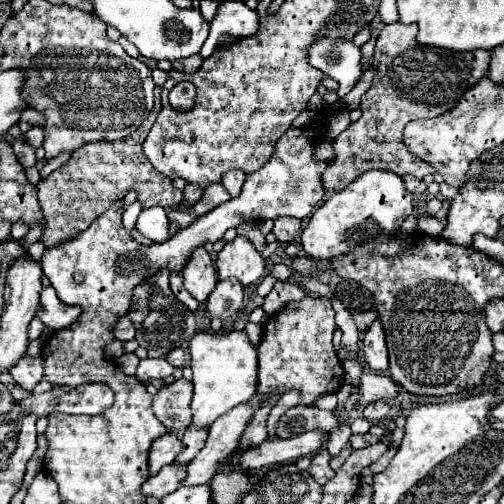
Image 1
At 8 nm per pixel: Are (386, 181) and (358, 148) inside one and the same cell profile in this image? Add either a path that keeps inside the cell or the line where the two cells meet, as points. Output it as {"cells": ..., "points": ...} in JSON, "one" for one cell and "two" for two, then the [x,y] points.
{"cells":"two","points":[[329,192],[344,190],[349,184],[357,180],[359,176],[365,175],[376,168],[396,172],[399,176],[403,177]]}

